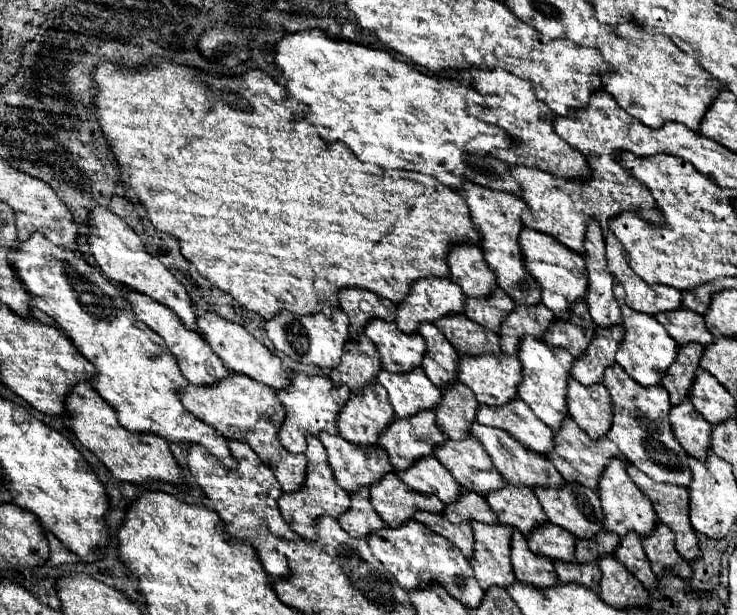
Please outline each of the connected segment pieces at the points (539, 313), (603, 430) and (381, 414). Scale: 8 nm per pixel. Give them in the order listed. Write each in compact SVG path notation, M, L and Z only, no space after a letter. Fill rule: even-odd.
M515 304L515 308L503 318L499 326L499 342L501 342L501 352L505 354L517 354L517 340L525 334L541 338L543 332L549 328L553 322L555 314L543 304Z
M575 378L567 382L567 408L571 418L591 436L605 436L613 420L611 398L607 388L597 382L593 386L583 386Z
M369 382L359 394L353 394L345 402L341 414L337 414L339 434L353 444L377 444L379 432L395 418L393 406L389 406L387 394L379 384Z

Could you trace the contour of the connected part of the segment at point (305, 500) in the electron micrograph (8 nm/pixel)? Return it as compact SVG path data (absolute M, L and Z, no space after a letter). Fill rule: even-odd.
M309 436L305 456L307 456L309 464L307 464L307 474L305 474L303 486L297 492L283 492L281 498L277 500L277 504L279 504L281 516L289 524L289 528L295 530L301 538L313 540L315 538L315 532L313 532L315 520L319 516L339 518L339 514L343 510L347 510L347 506L349 506L349 494L337 484L337 480L331 472L331 466L327 462L327 452L325 452L325 448L323 448L323 444L319 442L317 436Z

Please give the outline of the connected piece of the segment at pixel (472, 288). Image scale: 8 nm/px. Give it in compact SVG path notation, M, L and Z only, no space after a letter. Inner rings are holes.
M453 244L447 254L451 280L461 286L465 296L481 298L497 286L493 272L485 264L477 244Z

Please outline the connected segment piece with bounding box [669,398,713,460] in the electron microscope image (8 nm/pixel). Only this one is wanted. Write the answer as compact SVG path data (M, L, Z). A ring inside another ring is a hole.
M685 398L685 402L677 406L671 406L669 420L671 420L673 434L679 440L679 444L685 448L685 452L699 460L705 460L709 450L709 434L713 426L705 422L701 414L697 414L689 398Z

